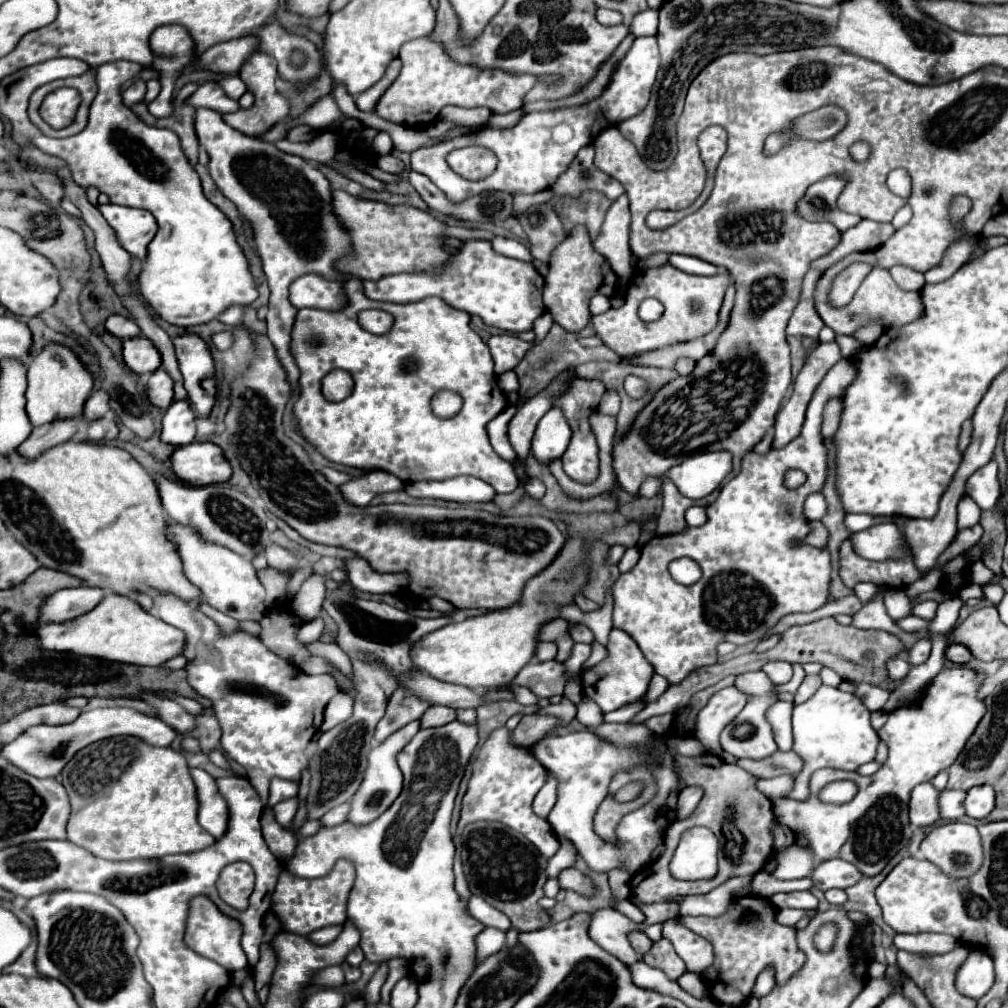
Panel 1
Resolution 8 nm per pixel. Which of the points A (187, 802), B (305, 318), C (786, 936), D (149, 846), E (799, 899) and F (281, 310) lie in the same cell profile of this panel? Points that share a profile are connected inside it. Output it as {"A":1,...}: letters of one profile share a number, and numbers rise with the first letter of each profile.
{"A":1,"B":2,"C":3,"D":1,"E":4,"F":5}

